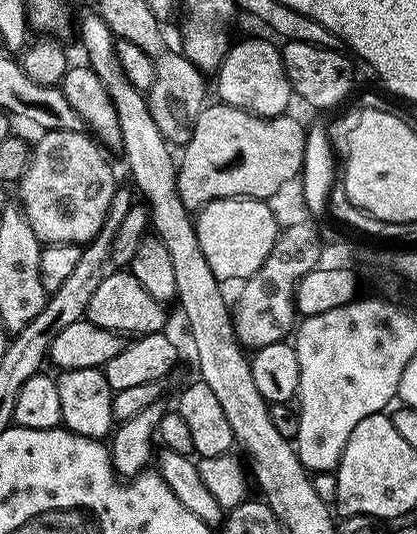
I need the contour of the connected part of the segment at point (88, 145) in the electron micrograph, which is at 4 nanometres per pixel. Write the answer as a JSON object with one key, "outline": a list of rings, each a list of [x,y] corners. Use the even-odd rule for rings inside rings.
{"outline":[[[50,130],[39,135],[40,143],[35,143],[32,159],[21,176],[19,205],[28,218],[30,228],[40,237],[41,243],[70,242],[87,244],[102,228],[106,220],[106,208],[114,196],[118,179],[112,175],[112,166],[103,158],[101,147],[87,133],[79,130]]]}

